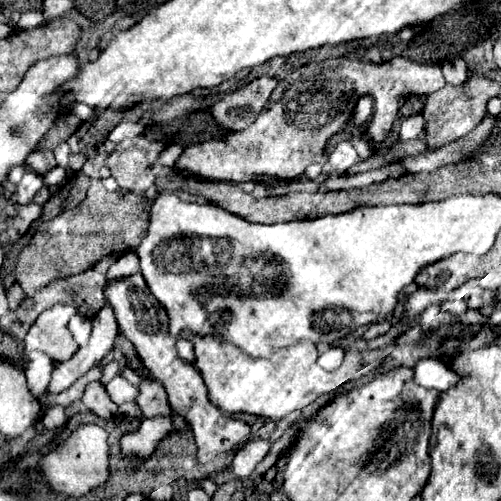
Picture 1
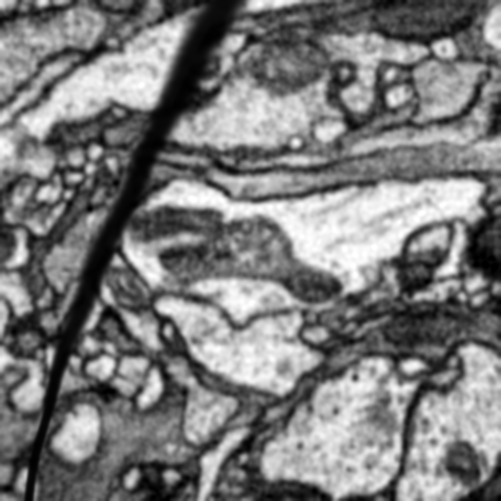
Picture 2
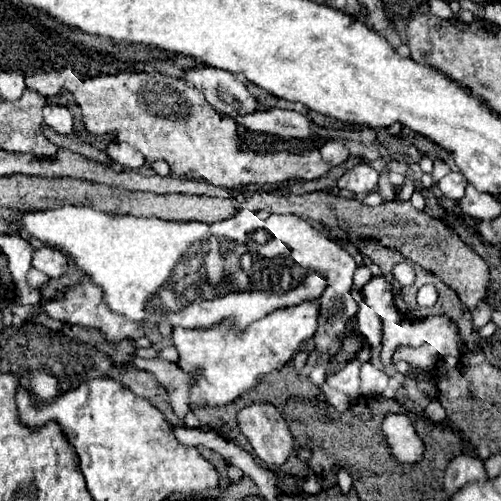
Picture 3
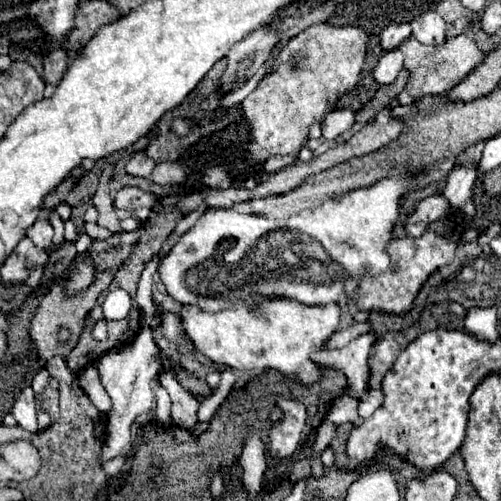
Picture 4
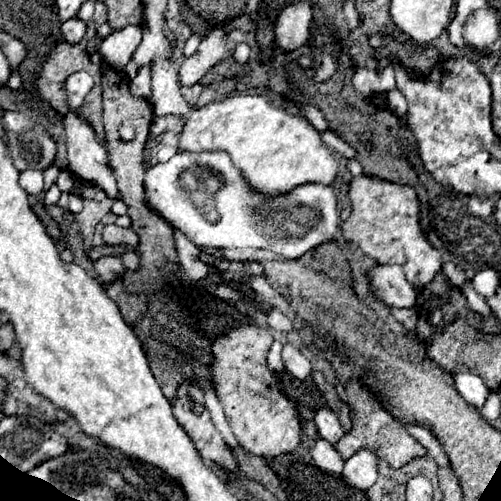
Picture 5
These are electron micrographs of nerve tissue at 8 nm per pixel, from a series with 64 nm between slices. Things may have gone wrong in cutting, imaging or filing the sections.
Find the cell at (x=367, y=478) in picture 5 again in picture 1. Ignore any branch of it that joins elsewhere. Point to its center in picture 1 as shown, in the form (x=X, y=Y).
(x=455, y=71)

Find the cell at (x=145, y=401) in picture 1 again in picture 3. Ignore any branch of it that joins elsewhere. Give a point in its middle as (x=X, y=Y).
(x=346, y=380)

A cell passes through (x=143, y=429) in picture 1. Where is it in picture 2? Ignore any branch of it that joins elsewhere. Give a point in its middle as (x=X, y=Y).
(x=154, y=387)

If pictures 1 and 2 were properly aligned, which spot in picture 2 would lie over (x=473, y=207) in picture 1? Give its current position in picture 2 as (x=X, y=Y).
(x=466, y=180)

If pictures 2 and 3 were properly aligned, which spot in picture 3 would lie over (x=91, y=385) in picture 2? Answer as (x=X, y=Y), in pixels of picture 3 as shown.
(x=384, y=396)

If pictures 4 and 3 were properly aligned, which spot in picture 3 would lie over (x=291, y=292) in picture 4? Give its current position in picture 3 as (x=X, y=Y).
(x=215, y=302)

